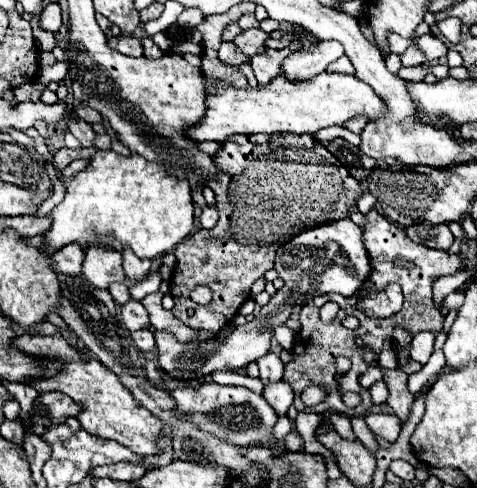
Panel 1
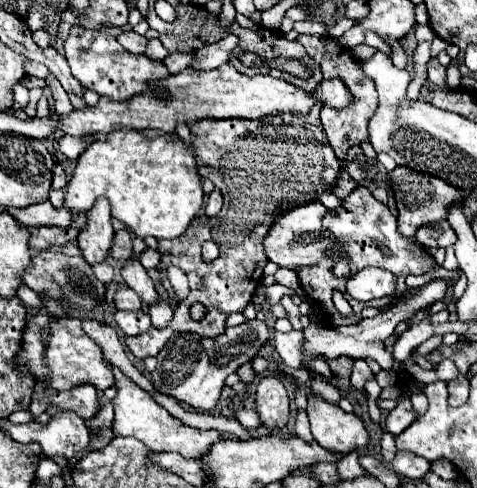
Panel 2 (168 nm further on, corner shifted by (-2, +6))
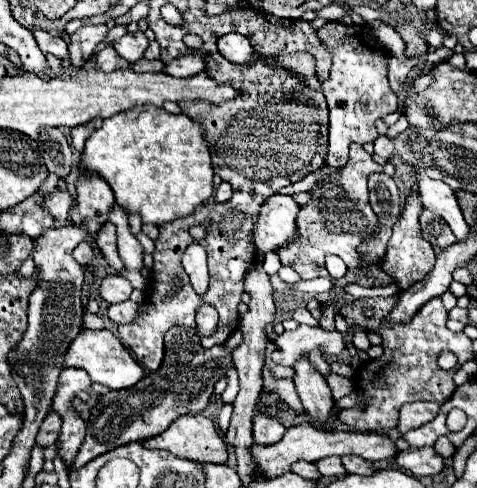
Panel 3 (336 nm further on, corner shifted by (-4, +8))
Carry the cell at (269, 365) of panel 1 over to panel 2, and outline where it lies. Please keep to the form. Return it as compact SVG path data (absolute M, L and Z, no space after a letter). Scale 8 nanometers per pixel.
M266 374L258 382L256 412L264 428L282 428L288 422L288 394L278 374Z

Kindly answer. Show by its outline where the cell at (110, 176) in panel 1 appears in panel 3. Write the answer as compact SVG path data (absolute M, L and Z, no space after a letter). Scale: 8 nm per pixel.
M136 106L106 118L104 124L86 140L80 168L100 174L110 184L116 204L124 206L128 212L138 212L142 222L152 222L156 226L192 214L194 208L208 202L214 192L214 168L204 128L186 114L170 114L158 106Z

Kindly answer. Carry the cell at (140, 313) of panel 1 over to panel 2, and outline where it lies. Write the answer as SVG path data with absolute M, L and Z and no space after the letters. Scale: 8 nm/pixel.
M130 288L118 290L114 296L114 304L118 310L124 310L124 312L140 312L142 310L142 302L140 302L138 294Z

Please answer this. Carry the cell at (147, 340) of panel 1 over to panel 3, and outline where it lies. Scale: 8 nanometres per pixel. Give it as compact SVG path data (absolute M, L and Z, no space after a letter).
M132 300L108 306L108 318L116 324L130 324L134 320L134 316L136 316L136 302L132 302Z

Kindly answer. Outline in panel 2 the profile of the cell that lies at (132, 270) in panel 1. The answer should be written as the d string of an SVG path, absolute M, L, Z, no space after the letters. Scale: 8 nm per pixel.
M118 230L114 236L114 246L110 250L110 256L116 260L132 260L134 258L134 250L132 250L132 236L128 230Z

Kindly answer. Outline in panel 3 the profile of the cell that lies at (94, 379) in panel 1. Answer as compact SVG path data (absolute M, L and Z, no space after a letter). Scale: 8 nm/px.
M190 414L188 416L180 416L160 436L142 440L142 446L146 446L146 448L158 448L158 450L168 450L168 452L172 452L178 458L194 460L194 462L200 462L200 464L226 464L226 460L228 460L226 442L222 440L222 436L216 430L214 422L210 418L200 416L200 414L196 414L196 416L190 416Z

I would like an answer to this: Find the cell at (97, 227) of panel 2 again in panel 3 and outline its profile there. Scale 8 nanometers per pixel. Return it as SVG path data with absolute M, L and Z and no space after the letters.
M80 174L76 182L76 204L72 206L72 222L78 226L86 226L90 236L102 228L108 220L108 210L114 204L114 192L110 190L100 176L84 176Z

